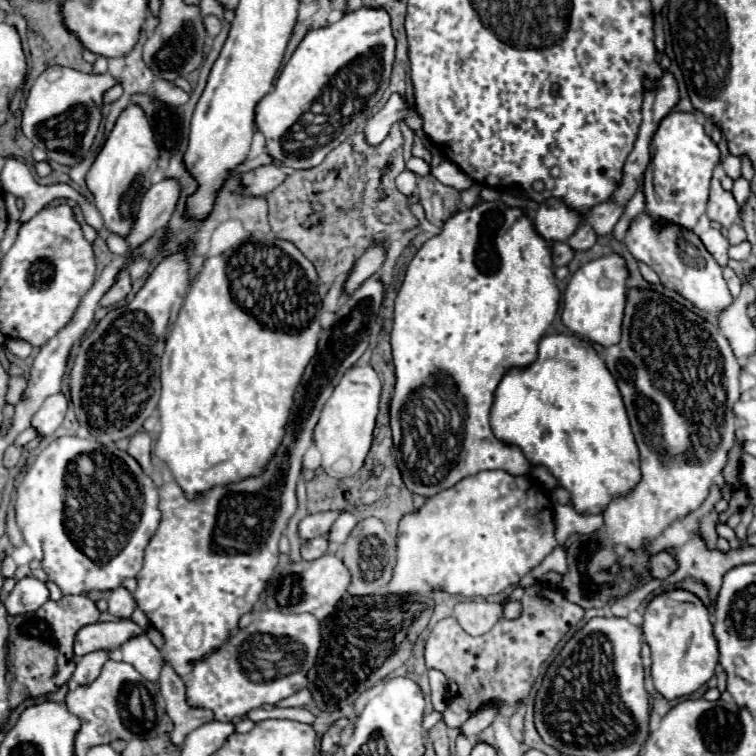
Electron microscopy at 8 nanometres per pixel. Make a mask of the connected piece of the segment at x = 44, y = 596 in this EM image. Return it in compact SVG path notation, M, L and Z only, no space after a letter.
M23 578L15 584L13 592L5 598L5 608L11 616L25 614L25 612L35 612L41 604L49 600L49 590L45 582L37 578Z

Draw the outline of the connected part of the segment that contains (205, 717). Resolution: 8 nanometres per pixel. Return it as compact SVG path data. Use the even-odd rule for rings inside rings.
M163 664L161 676L159 676L159 686L161 686L161 696L165 698L165 706L167 706L165 710L175 724L173 732L169 734L169 742L173 746L181 746L183 738L197 726L211 722L213 714L209 710L193 708L187 704L185 682L173 672L173 668L169 664Z

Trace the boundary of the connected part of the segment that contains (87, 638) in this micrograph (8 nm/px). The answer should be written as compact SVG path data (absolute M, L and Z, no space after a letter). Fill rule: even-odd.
M133 620L119 622L97 622L81 628L75 638L75 656L85 656L95 650L115 650L121 648L133 636L143 634L145 628L137 626Z

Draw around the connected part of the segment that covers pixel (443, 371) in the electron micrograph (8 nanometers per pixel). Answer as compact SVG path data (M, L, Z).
M483 202L471 210L461 210L445 222L439 236L429 238L419 248L419 252L415 254L415 258L411 260L407 268L405 280L395 298L395 320L393 320L393 330L391 330L393 362L397 370L397 384L395 384L395 394L391 400L391 430L393 430L393 444L397 450L397 466L401 470L401 478L413 494L419 494L423 498L435 496L437 492L451 488L465 476L473 476L481 470L505 470L513 476L531 476L531 464L527 462L523 452L495 438L489 426L489 412L491 412L495 390L501 378L513 368L527 368L531 362L535 362L539 340L543 338L545 330L549 328L549 324L553 322L557 314L559 298L561 298L561 292L555 284L551 248L545 240L541 240L541 236L537 236L537 232L533 232L533 220L527 218L521 212L521 208L507 208L503 202Z

